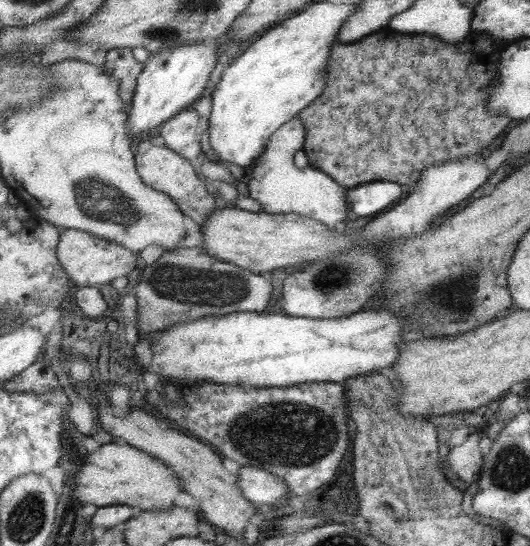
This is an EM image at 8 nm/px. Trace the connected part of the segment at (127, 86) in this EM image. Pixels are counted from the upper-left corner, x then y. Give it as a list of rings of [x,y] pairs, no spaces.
[[[115,48],[107,50],[105,64],[103,64],[102,68],[107,75],[117,78],[117,82],[119,82],[119,91],[117,91],[119,98],[128,109],[135,90],[137,76],[144,66],[132,58],[131,49]]]

